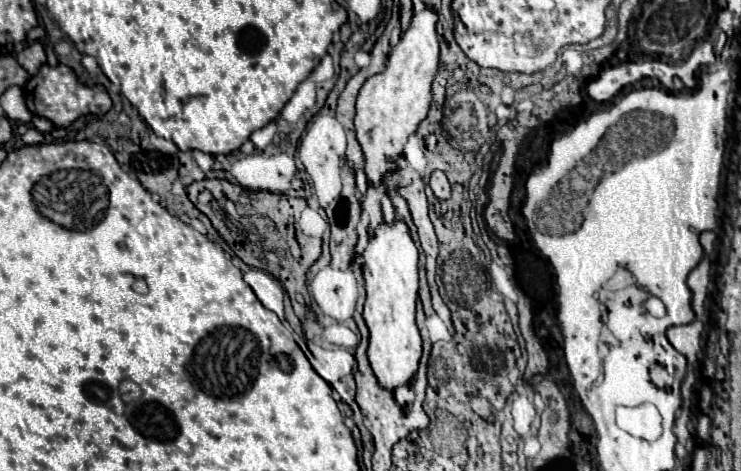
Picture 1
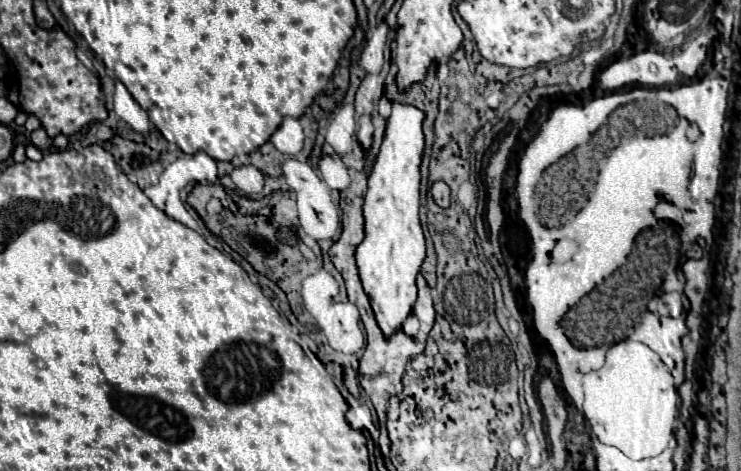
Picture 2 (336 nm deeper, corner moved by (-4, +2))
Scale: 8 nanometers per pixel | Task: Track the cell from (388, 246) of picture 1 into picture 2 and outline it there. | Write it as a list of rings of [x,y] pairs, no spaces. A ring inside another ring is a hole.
[[[392,105],[392,115],[386,121],[386,135],[378,153],[378,159],[374,163],[374,171],[368,179],[368,193],[364,199],[364,241],[356,247],[356,265],[358,273],[364,285],[366,295],[370,297],[378,327],[382,329],[384,337],[390,339],[394,333],[398,333],[404,327],[404,321],[410,317],[412,307],[416,303],[416,275],[420,273],[420,267],[426,257],[424,247],[424,233],[418,219],[418,199],[420,199],[420,161],[424,151],[424,135],[422,135],[422,121],[424,113],[418,111],[412,105]]]

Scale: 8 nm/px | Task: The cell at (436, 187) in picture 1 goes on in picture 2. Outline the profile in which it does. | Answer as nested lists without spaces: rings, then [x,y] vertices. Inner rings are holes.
[[[436,181],[432,185],[430,193],[432,193],[432,199],[436,201],[436,205],[440,205],[440,207],[448,207],[450,205],[450,187],[444,181]]]

